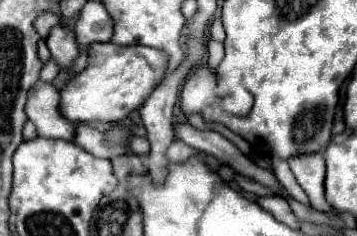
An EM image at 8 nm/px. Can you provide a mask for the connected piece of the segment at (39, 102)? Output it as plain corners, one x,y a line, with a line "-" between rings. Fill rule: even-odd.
37,80
27,94
25,114
37,126
39,136
71,140
75,126
69,124
67,120
59,118
57,104
59,104
57,88
49,82

